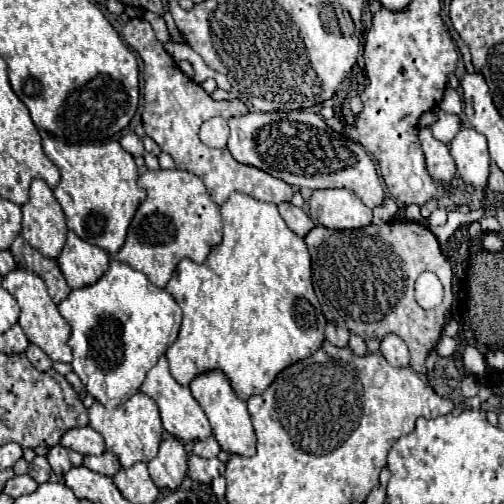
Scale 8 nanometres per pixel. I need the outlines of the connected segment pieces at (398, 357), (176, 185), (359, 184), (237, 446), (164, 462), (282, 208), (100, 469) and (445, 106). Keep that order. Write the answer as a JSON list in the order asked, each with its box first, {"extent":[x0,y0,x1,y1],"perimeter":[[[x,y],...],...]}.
[{"extent":[380,333,410,367],"perimeter":[[[388,333],[380,339],[380,353],[386,357],[386,361],[394,367],[408,367],[410,361],[410,353],[408,347],[404,345],[404,341],[400,341],[400,337],[396,337],[394,333]]]},{"extent":[116,169,222,287],"perimeter":[[[158,169],[140,175],[138,185],[146,189],[146,201],[140,203],[116,261],[142,271],[156,287],[164,287],[182,259],[204,263],[212,245],[222,241],[220,207],[210,199],[204,183],[190,171]]]},{"extent":[228,109,386,209],"perimeter":[[[306,109],[276,113],[252,111],[242,117],[232,117],[228,123],[230,123],[228,149],[238,163],[254,165],[296,187],[308,189],[346,187],[354,191],[362,199],[362,203],[370,209],[384,205],[386,201],[384,187],[364,147],[344,137],[342,133],[330,129],[318,113]]]},{"extent":[190,369,256,457],"perimeter":[[[210,369],[210,371],[196,375],[190,383],[190,391],[196,397],[196,401],[202,405],[202,409],[210,421],[212,435],[216,437],[216,441],[220,443],[220,447],[224,451],[244,455],[244,457],[250,457],[256,453],[256,435],[252,429],[250,415],[246,411],[246,401],[234,393],[228,377],[220,369]]]},{"extent":[148,435,188,491],"perimeter":[[[172,435],[164,437],[160,443],[160,449],[158,449],[158,455],[148,463],[152,481],[160,489],[168,489],[168,491],[178,489],[178,485],[182,483],[182,479],[188,471],[186,461],[188,461],[188,455],[184,451],[182,441],[178,441]]]},{"extent":[278,203,314,237],"perimeter":[[[280,203],[278,205],[278,211],[280,211],[280,215],[284,217],[284,221],[286,221],[286,225],[296,233],[296,235],[300,235],[300,237],[306,237],[306,233],[314,227],[314,223],[312,223],[312,219],[300,209],[300,207],[294,207],[292,203]]]},{"extent":[84,453,120,477],"perimeter":[[[102,453],[98,457],[92,457],[92,455],[86,455],[84,457],[84,465],[96,473],[102,473],[102,475],[108,475],[112,477],[118,469],[120,469],[120,461],[114,453]]]},{"extent":[438,89,462,113],"perimeter":[[[446,89],[446,93],[444,93],[444,99],[442,99],[442,103],[438,105],[442,111],[446,111],[446,113],[460,113],[462,111],[462,101],[460,101],[460,95],[454,91],[454,89]]]}]

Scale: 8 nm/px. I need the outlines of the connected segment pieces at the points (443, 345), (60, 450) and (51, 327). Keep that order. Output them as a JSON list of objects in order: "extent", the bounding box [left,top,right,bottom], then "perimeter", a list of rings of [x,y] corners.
[{"extent":[436,337,458,357],"perimeter":[[[442,337],[438,341],[438,345],[436,345],[436,353],[440,357],[450,357],[450,355],[456,353],[456,349],[458,349],[458,343],[454,339],[450,339],[450,337]]]},{"extent":[46,445,74,475],"perimeter":[[[62,445],[52,447],[52,449],[48,451],[46,459],[48,459],[48,463],[50,463],[50,467],[52,467],[52,471],[54,471],[56,475],[62,475],[62,473],[66,473],[68,469],[74,467],[74,463],[72,463],[72,459],[70,459],[70,451],[68,451],[66,447],[62,447]]]},{"extent":[2,269,72,363],"perimeter":[[[12,269],[10,273],[6,273],[2,277],[2,285],[8,293],[12,293],[20,305],[20,327],[24,329],[26,337],[30,343],[38,345],[52,361],[64,361],[70,363],[72,361],[72,349],[68,347],[68,337],[72,333],[68,321],[64,321],[64,317],[60,317],[56,303],[52,301],[52,297],[48,295],[46,283],[32,271],[28,269]]]}]

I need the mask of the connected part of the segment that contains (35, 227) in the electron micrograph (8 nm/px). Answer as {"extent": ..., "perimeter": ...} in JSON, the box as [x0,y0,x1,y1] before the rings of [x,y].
{"extent":[22,179,66,259],"perimeter":[[[34,179],[30,199],[22,205],[22,235],[42,255],[56,259],[66,241],[64,211],[44,179]]]}

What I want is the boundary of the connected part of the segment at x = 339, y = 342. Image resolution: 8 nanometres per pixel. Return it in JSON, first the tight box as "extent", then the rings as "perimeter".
{"extent":[326,323,350,347],"perimeter":[[[328,323],[326,325],[326,339],[336,345],[336,347],[346,347],[348,345],[348,337],[350,337],[350,331],[340,327],[340,325],[334,325],[334,323]]]}

